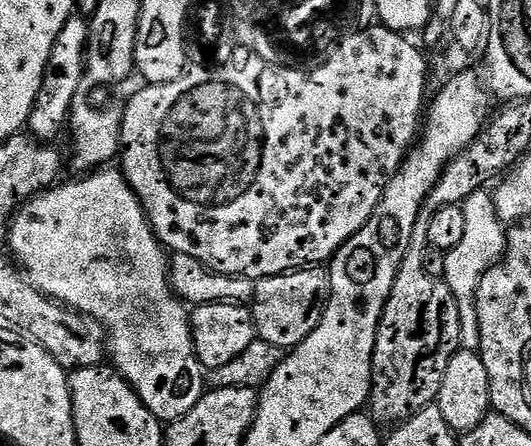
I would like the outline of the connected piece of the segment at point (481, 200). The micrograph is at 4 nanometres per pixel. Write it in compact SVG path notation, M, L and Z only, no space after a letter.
M488 189L477 190L474 194L461 203L464 217L463 237L459 244L451 248L445 255L445 283L451 288L455 296L455 304L459 304L459 336L461 337L461 349L481 349L481 337L479 336L479 320L477 319L477 289L481 278L501 260L505 254L507 230L501 218L497 215L493 194Z

